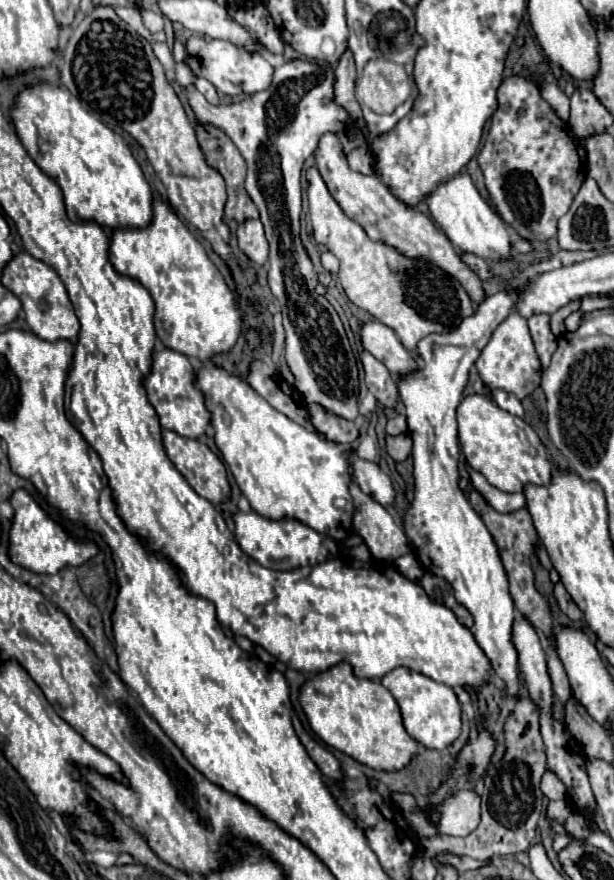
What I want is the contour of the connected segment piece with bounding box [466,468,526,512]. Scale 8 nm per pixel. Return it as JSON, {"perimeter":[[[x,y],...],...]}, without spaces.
{"perimeter":[[[466,468],[466,470],[468,470],[468,474],[470,474],[472,486],[484,496],[484,500],[486,500],[494,510],[498,510],[498,512],[514,512],[514,510],[524,508],[526,498],[524,498],[522,492],[512,492],[512,494],[510,494],[510,492],[502,492],[502,490],[494,488],[492,484],[488,484],[488,480],[486,480],[480,472],[476,472],[476,470],[472,470],[472,468]]]}

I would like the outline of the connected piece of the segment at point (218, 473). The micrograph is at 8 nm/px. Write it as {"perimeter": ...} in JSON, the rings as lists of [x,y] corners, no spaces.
{"perimeter":[[[162,430],[162,444],[164,444],[168,458],[176,466],[176,470],[188,480],[188,484],[202,498],[210,500],[212,504],[220,504],[220,502],[230,500],[230,486],[228,486],[228,478],[226,478],[226,468],[220,462],[220,458],[214,456],[214,452],[206,444],[202,444],[194,438],[184,438],[172,430]]]}

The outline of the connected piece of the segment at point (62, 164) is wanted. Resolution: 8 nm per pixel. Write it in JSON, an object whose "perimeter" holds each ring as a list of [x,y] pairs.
{"perimeter":[[[42,82],[24,88],[16,96],[16,104],[10,110],[10,120],[14,130],[26,148],[28,156],[48,174],[52,176],[64,194],[64,204],[68,218],[74,222],[94,220],[100,226],[108,228],[144,228],[152,218],[152,190],[144,180],[144,174],[134,160],[132,152],[124,144],[122,136],[104,126],[98,118],[94,118],[86,108],[82,108],[80,100],[68,94],[66,88],[56,86],[52,82]]]}

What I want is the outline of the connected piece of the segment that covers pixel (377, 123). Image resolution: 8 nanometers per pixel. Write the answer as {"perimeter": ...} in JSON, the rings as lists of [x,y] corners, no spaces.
{"perimeter":[[[404,102],[404,106],[398,106],[394,110],[394,114],[372,114],[372,110],[364,110],[364,120],[368,124],[368,130],[372,136],[378,136],[378,134],[386,134],[390,132],[396,122],[400,122],[412,108],[412,102]]]}

